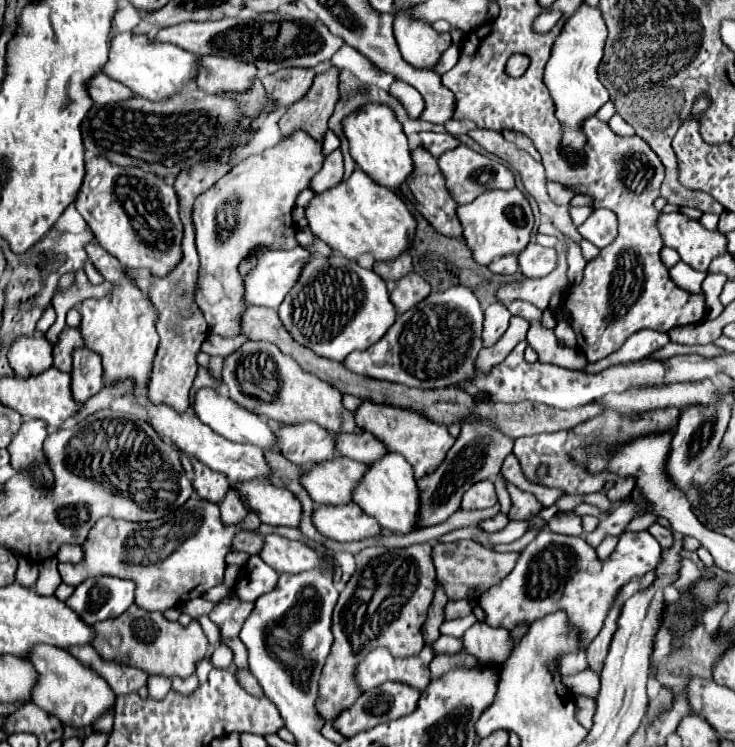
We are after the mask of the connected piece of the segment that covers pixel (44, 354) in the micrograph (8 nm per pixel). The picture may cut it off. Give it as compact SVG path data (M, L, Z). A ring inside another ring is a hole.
M42 334L18 336L8 350L8 362L18 376L44 372L52 366L52 346Z

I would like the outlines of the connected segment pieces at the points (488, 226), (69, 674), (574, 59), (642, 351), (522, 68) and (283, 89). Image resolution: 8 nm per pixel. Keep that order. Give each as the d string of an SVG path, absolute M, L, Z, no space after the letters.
M518 188L484 192L474 202L458 206L456 214L462 224L462 236L472 252L472 258L482 266L488 266L492 260L506 254L520 254L530 242L534 216L526 196Z
M36 644L32 652L28 652L26 660L36 670L36 684L30 692L32 702L46 710L48 714L58 716L66 726L72 726L76 730L92 726L106 710L114 706L114 692L104 684L104 678L100 678L92 668L80 664L70 652L64 648L48 646L48 644Z
M582 4L582 8L578 8L576 14L564 24L564 30L556 38L552 56L546 64L544 84L548 86L550 96L554 100L556 118L564 126L562 144L574 152L584 152L586 146L586 134L580 130L582 122L594 116L598 108L608 102L608 92L598 80L598 64L602 60L606 36L608 36L608 28L604 24L604 18L600 16L600 10Z
M640 330L640 332L634 332L632 338L622 348L618 348L610 356L598 360L596 364L588 364L588 368L584 368L584 370L596 374L596 372L602 372L604 368L610 368L616 364L624 364L624 362L632 362L632 360L644 360L650 354L654 354L656 350L660 350L662 346L666 346L668 342L670 342L670 336L666 332Z
M516 54L516 56L510 56L506 64L506 74L512 78L518 78L522 72L526 72L526 68L528 68L528 58Z
M284 68L266 76L262 82L272 100L278 106L286 106L294 104L308 92L314 76L316 72L312 68Z

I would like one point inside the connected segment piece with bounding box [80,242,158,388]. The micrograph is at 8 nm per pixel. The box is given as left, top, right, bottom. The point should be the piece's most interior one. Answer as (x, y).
(121, 326)

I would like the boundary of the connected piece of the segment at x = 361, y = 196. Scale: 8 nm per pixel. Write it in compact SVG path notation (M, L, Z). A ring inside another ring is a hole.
M356 168L348 180L334 188L314 194L306 206L306 220L316 238L348 260L356 260L364 252L370 252L376 260L390 260L408 250L408 240L416 230L416 220L400 196L376 184L362 168Z

